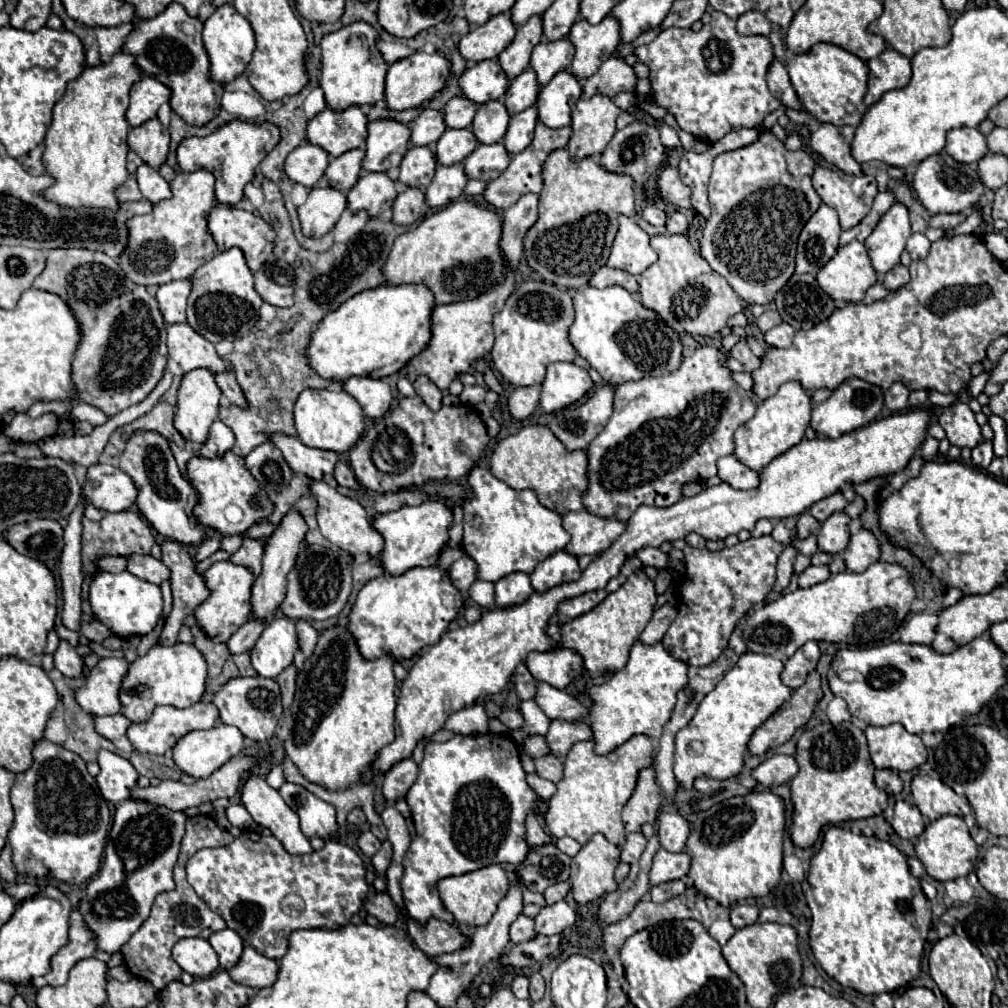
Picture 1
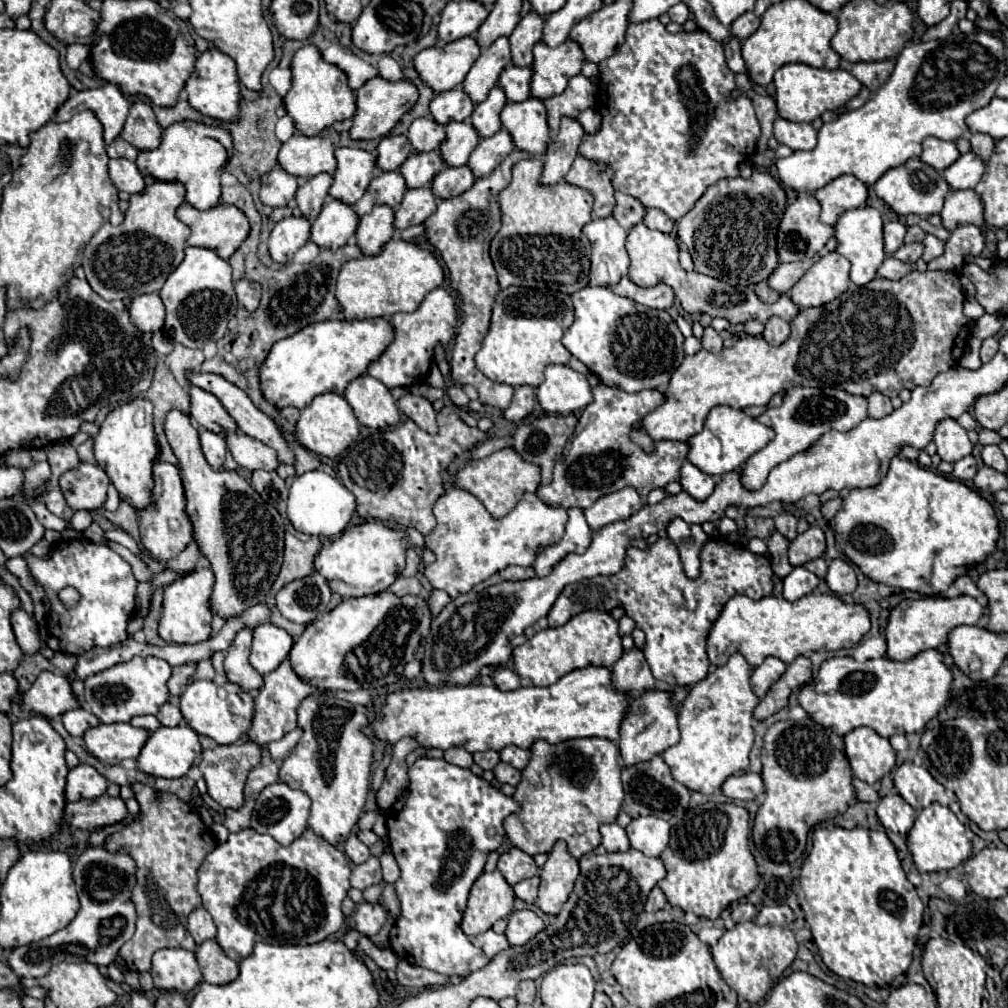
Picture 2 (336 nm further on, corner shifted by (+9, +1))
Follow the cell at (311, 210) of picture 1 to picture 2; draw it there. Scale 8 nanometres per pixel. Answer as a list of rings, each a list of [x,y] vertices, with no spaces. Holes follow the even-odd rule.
[[[286,217],[274,225],[268,237],[268,255],[274,263],[292,261],[294,253],[308,243],[310,221],[302,217]]]

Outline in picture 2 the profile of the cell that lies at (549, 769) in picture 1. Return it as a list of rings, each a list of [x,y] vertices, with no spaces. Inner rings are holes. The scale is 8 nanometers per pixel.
[[[502,761],[492,771],[494,771],[494,777],[498,779],[498,783],[506,783],[506,785],[512,785],[512,787],[516,787],[518,779],[522,777],[522,771],[518,771],[518,769],[510,767],[508,763],[502,763]]]

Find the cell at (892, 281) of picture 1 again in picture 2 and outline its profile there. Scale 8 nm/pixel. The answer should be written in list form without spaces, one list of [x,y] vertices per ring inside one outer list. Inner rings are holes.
[[[910,243],[910,245],[902,245],[896,253],[892,253],[896,259],[906,261],[906,263],[916,263],[922,257],[924,251],[924,243]]]

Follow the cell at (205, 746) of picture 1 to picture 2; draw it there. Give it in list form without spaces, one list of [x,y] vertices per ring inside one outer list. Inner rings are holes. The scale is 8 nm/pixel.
[[[178,725],[152,731],[136,761],[138,769],[148,775],[176,779],[188,773],[196,755],[200,755],[198,733]]]

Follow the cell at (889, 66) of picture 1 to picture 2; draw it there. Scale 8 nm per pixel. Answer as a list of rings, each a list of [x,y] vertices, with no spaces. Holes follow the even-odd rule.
[[[874,61],[874,63],[854,63],[852,65],[852,75],[868,89],[876,91],[888,77],[890,71],[894,71],[894,61]]]

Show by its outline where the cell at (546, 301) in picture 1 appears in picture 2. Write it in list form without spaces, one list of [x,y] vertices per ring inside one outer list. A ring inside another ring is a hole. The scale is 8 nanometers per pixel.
[[[526,287],[502,289],[492,309],[492,325],[484,337],[482,349],[476,353],[476,367],[492,381],[538,387],[548,365],[568,365],[570,351],[562,345],[564,331],[574,321],[570,295],[540,293]]]

